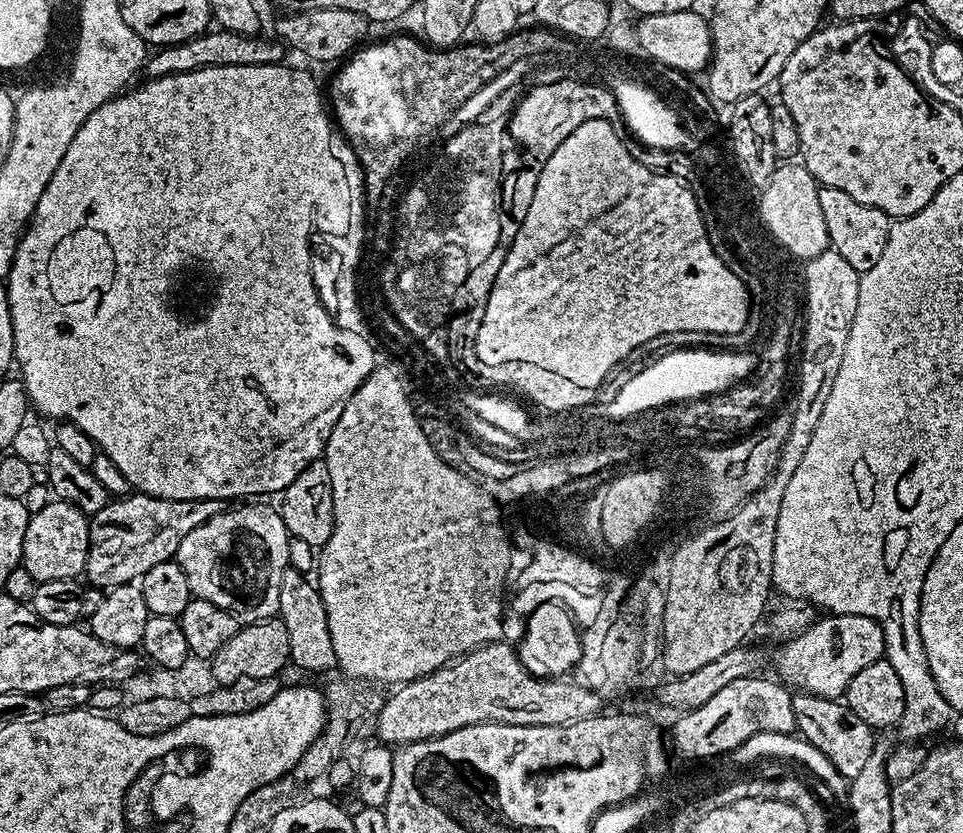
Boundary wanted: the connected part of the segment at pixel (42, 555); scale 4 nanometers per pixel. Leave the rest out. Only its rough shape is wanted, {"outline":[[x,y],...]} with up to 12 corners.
{"outline":[[50,500],[29,517],[21,567],[37,583],[77,579],[89,519]]}

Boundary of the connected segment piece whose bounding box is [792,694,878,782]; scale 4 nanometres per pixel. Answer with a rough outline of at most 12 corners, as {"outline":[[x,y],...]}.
{"outline":[[796,694],[799,735],[847,781],[878,743],[847,703]]}

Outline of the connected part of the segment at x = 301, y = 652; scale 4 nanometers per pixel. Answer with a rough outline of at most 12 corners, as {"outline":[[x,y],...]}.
{"outline":[[291,566],[278,590],[289,661],[337,667],[320,590]]}

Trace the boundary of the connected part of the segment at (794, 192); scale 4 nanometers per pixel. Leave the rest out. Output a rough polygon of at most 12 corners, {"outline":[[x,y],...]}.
{"outline":[[784,162],[759,193],[758,216],[789,257],[830,248],[820,190]]}

